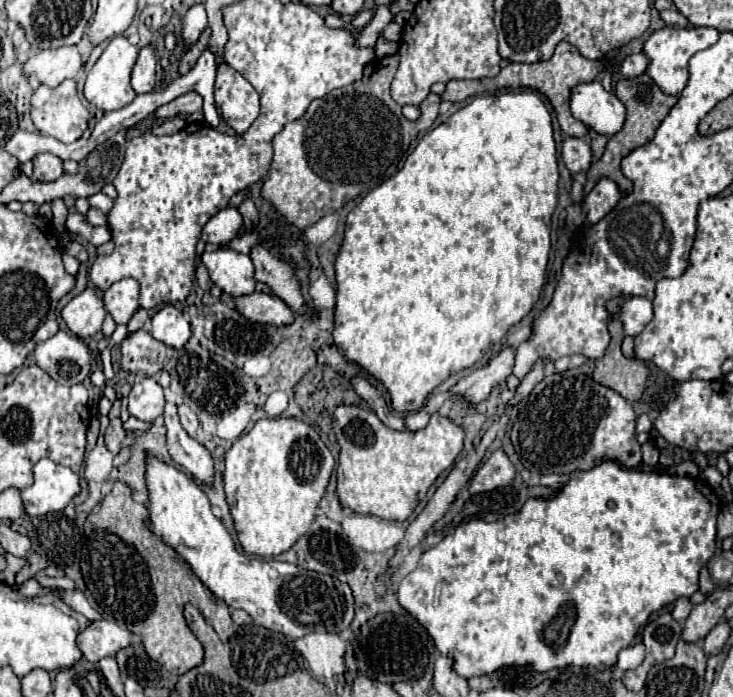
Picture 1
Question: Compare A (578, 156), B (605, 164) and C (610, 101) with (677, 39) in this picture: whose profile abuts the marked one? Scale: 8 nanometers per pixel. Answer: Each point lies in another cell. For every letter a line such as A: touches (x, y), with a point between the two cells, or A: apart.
A: apart
B: touches (658, 86)
C: apart

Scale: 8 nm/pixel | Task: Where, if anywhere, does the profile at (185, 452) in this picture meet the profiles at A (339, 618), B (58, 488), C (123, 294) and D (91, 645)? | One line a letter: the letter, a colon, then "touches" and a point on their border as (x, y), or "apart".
A: touches (187, 474)
B: apart
C: apart
D: apart

